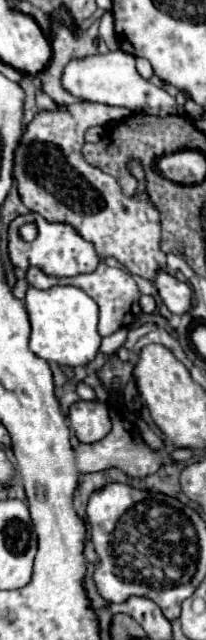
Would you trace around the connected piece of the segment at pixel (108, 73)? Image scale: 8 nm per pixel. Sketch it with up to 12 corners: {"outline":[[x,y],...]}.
{"outline":[[121,49],[71,61],[63,87],[147,115],[185,113]]}

